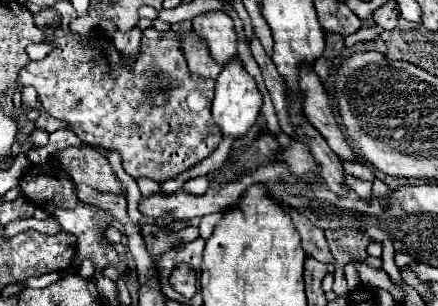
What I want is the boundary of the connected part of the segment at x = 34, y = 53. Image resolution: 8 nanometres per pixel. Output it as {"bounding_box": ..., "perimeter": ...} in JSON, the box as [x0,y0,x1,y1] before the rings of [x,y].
{"bounding_box":[26,43,54,61],"perimeter":[[[50,43],[30,44],[26,50],[30,60],[37,61],[47,56],[54,47]]]}

